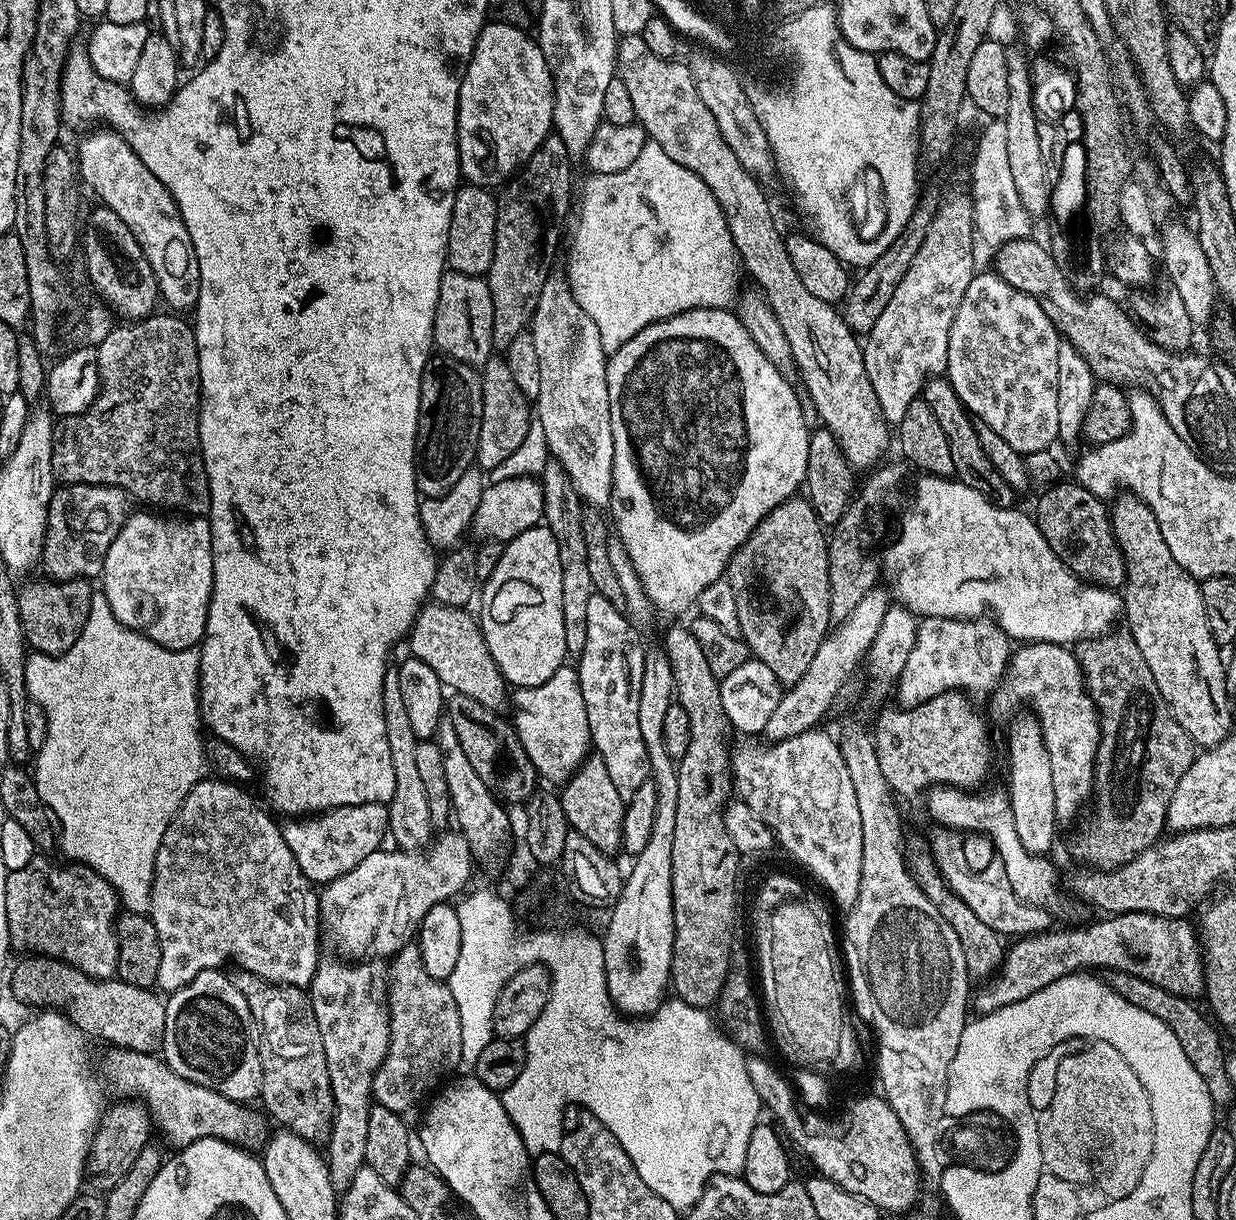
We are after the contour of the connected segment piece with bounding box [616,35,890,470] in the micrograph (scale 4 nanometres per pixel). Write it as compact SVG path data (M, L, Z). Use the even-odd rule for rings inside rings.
M643 35L620 36L616 45L616 76L626 86L626 91L634 102L634 114L645 137L651 143L662 146L678 166L686 166L686 170L694 170L706 186L710 186L710 194L718 198L718 206L722 206L722 214L726 218L726 226L730 230L730 238L740 255L740 262L745 273L752 275L757 289L762 293L768 305L774 310L774 318L778 318L778 326L782 326L782 334L786 334L786 342L790 342L790 354L795 371L800 371L800 380L808 391L807 399L818 410L820 424L827 428L828 433L838 442L840 452L848 459L853 469L871 469L879 465L880 455L888 448L888 431L890 425L880 412L874 390L866 378L864 365L864 349L856 333L848 328L843 315L833 305L822 302L822 298L814 298L802 278L794 271L794 262L790 262L790 254L784 245L785 237L780 236L780 228L772 217L772 208L768 205L768 196L763 192L761 181L750 175L738 162L734 150L726 146L726 138L722 138L722 130L718 130L718 122L714 122L714 114L706 110L702 98L698 98L698 90L694 90L694 78L690 74L687 63L676 60L663 60L646 46Z

